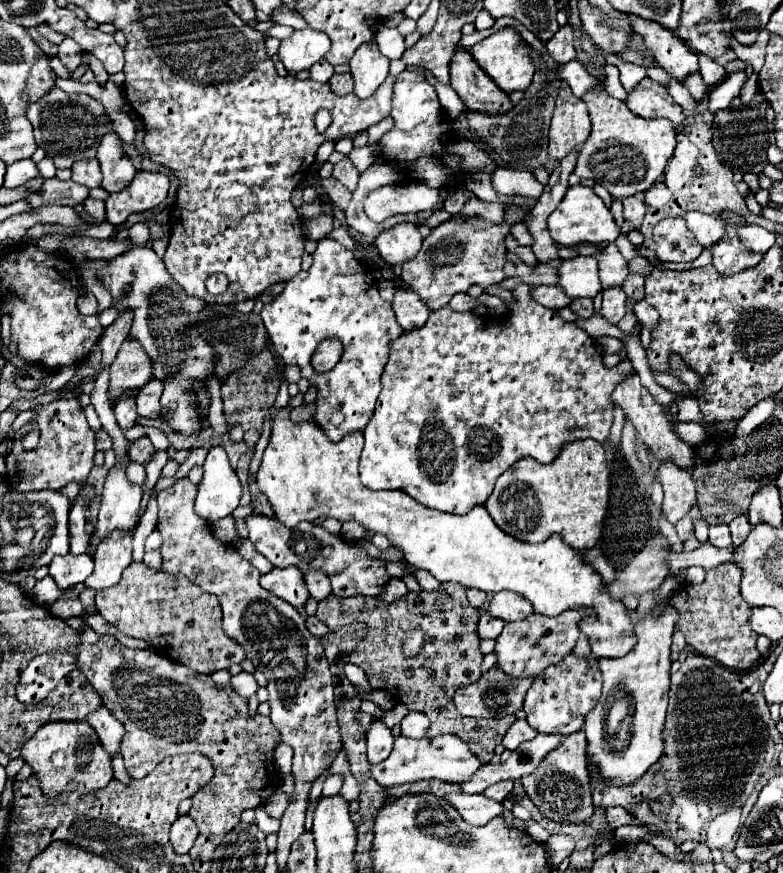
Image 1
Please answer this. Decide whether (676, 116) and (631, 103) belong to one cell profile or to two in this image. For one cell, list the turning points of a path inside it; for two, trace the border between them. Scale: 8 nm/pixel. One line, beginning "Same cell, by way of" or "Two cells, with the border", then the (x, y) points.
Same cell, by way of (654, 105)

